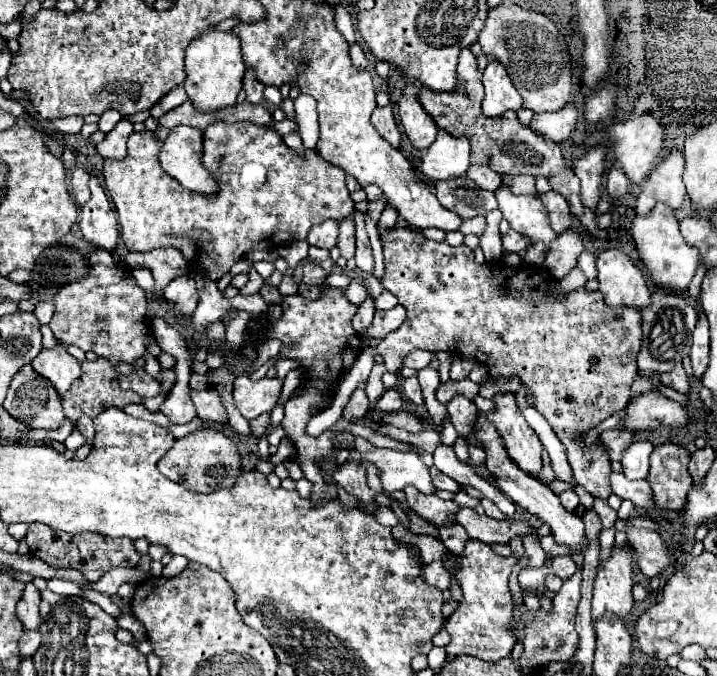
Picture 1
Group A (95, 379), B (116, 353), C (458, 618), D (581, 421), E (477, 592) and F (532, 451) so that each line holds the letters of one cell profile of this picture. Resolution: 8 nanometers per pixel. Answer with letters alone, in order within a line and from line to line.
A
B
C E
D
F

